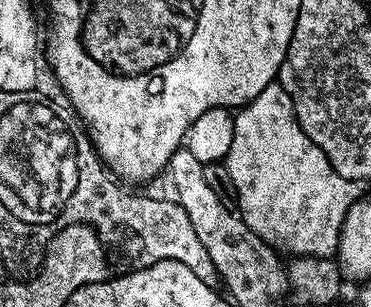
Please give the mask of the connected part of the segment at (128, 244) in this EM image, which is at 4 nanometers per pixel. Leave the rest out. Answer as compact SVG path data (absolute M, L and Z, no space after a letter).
M82 127L73 128L75 142L75 193L65 203L55 221L57 228L67 225L88 224L98 231L102 241L111 240L131 260L130 267L137 271L154 265L155 262L177 261L183 262L195 278L199 278L208 288L217 288L219 277L211 261L210 254L196 237L195 228L191 224L187 212L176 199L151 198L149 196L135 196L120 185L107 171L97 154L93 141L89 139L88 131Z

